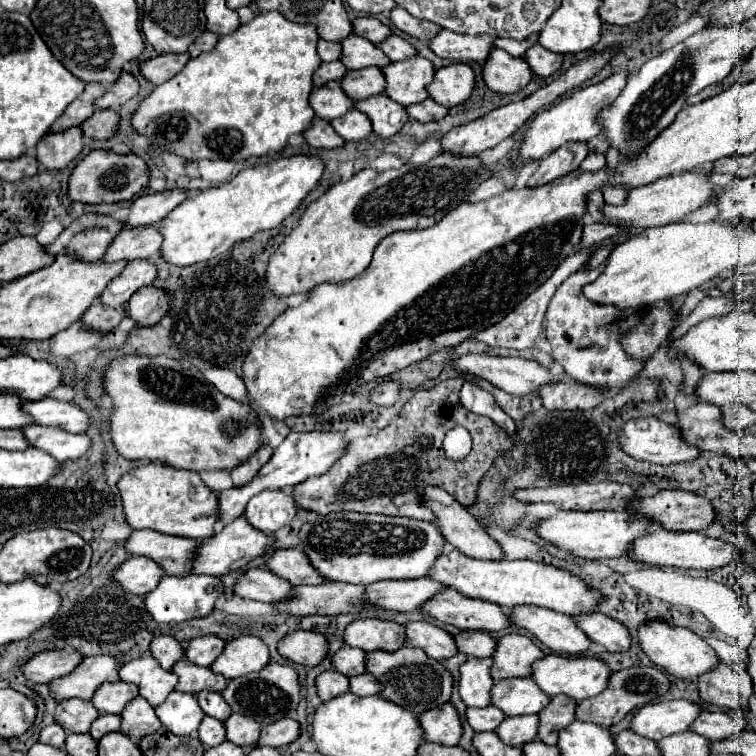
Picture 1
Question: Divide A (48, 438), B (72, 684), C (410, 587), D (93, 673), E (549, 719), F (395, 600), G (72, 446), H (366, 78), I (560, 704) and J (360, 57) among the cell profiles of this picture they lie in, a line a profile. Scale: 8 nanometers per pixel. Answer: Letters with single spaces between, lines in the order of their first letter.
A G
B D
C F
E I
H
J

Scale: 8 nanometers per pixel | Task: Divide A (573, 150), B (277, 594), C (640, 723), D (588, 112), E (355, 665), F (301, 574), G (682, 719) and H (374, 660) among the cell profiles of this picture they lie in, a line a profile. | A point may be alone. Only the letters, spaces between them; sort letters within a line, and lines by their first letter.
A
B
C G
D
E
F
H

